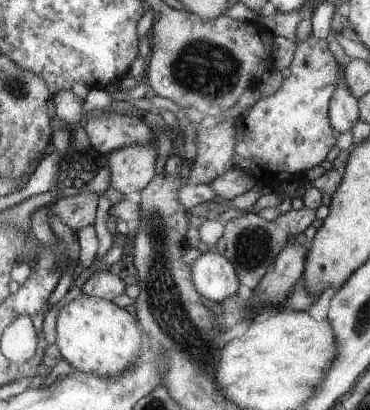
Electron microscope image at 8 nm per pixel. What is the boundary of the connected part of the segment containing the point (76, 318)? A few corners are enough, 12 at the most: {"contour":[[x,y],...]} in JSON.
{"contour":[[78,295],[56,323],[62,359],[105,379],[136,365],[126,308]]}

